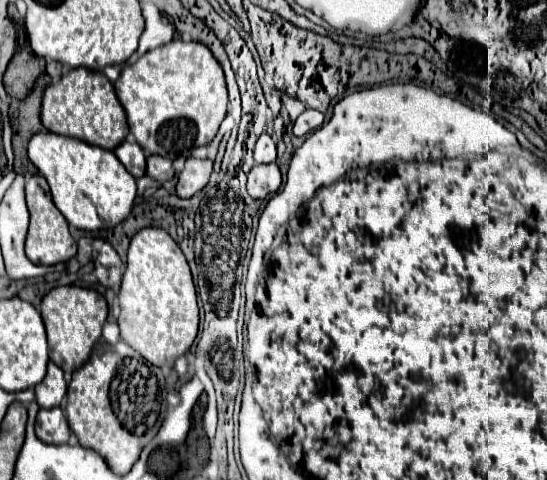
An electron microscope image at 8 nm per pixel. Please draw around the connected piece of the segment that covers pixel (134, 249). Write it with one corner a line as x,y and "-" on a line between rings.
161,228
139,230
129,244
127,270
119,290
121,338
153,366
173,366
183,356
199,328
199,308
189,264
177,242

